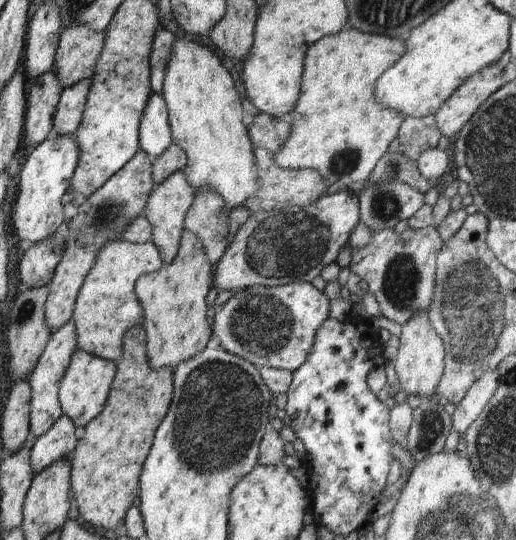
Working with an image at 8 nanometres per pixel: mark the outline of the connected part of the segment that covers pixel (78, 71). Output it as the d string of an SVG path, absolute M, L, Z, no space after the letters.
M73 23L61 32L52 72L63 90L92 78L105 41L105 32L93 32L87 25Z

